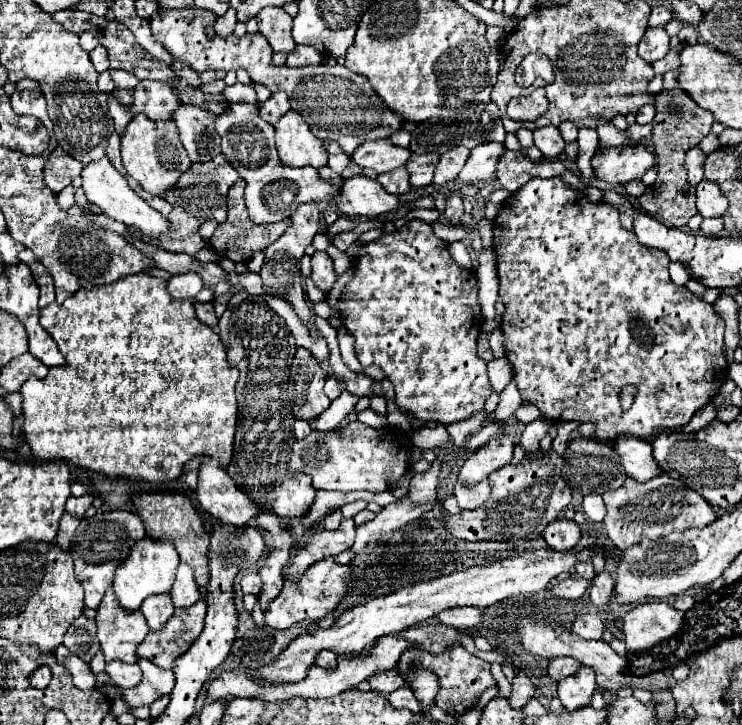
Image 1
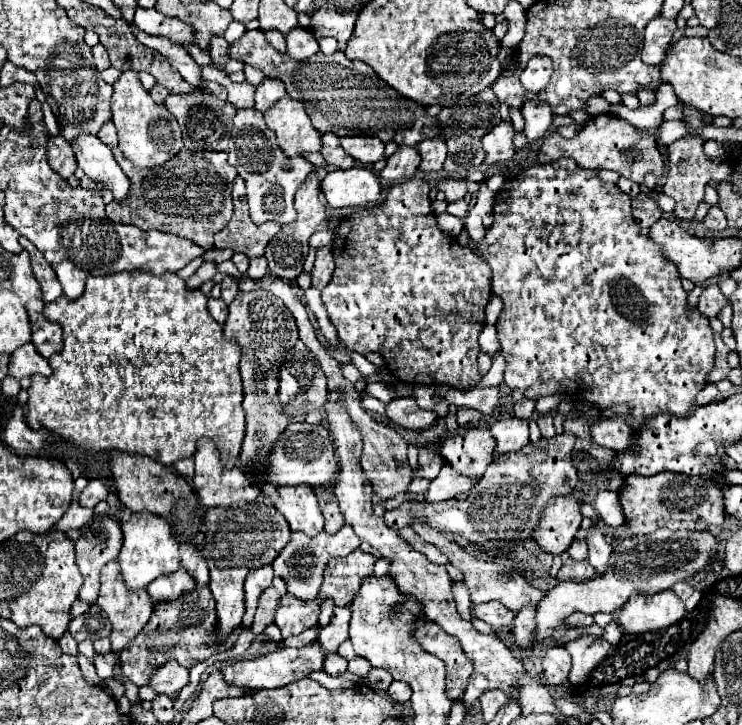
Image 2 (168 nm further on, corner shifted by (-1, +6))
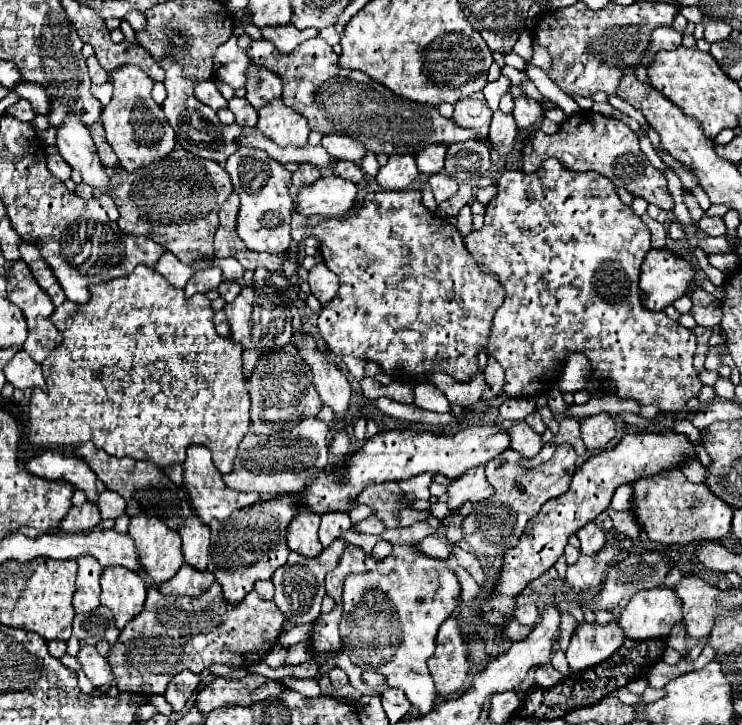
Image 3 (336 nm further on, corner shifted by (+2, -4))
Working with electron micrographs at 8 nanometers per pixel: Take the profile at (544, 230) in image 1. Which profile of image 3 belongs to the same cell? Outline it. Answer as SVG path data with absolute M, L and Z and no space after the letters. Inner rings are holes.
M549 158L545 160L539 170L525 174L519 170L509 170L503 172L503 176L497 180L497 196L487 204L487 212L485 212L485 224L479 230L473 230L469 236L465 236L465 246L471 252L471 256L475 258L477 264L485 266L489 272L499 276L499 282L503 284L507 296L503 306L495 312L493 318L493 328L491 328L491 338L489 338L489 354L503 366L505 370L505 392L511 398L527 398L527 396L541 396L547 392L547 386L551 386L551 380L557 380L563 368L563 362L569 354L573 352L585 352L585 354L597 354L595 364L591 364L593 376L601 378L603 382L613 382L617 386L617 396L621 398L635 398L641 406L653 404L659 406L665 412L671 410L681 410L689 398L697 398L699 390L703 388L697 370L693 366L693 354L697 348L697 340L695 334L687 328L683 328L679 322L669 320L665 316L665 312L651 312L641 304L639 298L639 268L647 256L647 252L651 250L651 232L647 230L647 226L643 224L643 220L631 210L631 206L625 206L619 200L619 194L613 186L611 180L603 178L601 174L595 172L587 172L587 174L575 174L573 170L567 170L565 166L561 166L561 162L557 158Z

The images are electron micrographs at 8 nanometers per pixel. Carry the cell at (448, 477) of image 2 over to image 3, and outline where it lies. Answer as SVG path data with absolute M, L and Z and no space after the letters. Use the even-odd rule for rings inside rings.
M475 466L473 470L467 470L461 478L457 478L449 486L449 508L457 508L465 502L481 502L493 494L493 486L485 478L485 466Z

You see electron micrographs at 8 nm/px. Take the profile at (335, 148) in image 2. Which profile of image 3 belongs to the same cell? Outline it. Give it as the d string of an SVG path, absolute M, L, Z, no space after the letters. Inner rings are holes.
M337 162L333 166L333 174L341 176L341 178L347 178L347 180L351 180L355 184L361 182L361 168L357 164L351 164L351 162Z

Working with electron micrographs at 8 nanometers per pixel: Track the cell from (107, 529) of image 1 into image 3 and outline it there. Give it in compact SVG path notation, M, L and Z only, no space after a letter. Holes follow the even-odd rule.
M91 556L77 558L77 564L79 570L77 570L77 584L75 584L77 590L73 596L73 608L75 612L91 612L99 606L99 596L101 596L99 578L103 568Z

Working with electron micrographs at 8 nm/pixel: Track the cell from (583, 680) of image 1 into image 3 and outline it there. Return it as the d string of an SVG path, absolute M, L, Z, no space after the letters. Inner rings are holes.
M611 620L607 624L579 622L571 638L569 650L565 652L571 672L579 672L607 660L623 646L623 642L625 634L623 630L619 630L617 620Z

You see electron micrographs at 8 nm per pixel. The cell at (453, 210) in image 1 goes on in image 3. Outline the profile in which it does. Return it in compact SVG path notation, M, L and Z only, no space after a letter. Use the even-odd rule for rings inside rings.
M435 174L435 176L431 176L429 178L429 184L431 184L431 188L433 188L433 194L435 194L435 200L437 202L443 202L443 200L447 200L447 198L451 198L455 192L457 192L457 182L455 180L451 180L451 178L447 178L445 174Z

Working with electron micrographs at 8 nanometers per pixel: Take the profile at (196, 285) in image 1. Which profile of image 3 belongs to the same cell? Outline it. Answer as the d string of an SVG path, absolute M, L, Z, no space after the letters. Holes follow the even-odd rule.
M211 266L211 268L207 268L207 270L199 270L199 272L195 272L191 278L189 278L189 282L187 282L187 286L185 286L185 296L187 298L191 298L193 294L197 294L197 292L209 292L209 290L215 290L219 284L223 282L223 278L221 278L221 268L217 268L217 266Z

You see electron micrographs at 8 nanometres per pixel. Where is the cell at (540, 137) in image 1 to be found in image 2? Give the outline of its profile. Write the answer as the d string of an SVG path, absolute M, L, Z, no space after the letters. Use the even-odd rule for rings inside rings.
M528 100L524 106L522 106L522 116L526 120L526 126L524 126L524 134L528 138L528 142L536 142L540 140L552 126L552 110L548 108L548 104L540 104L536 100Z

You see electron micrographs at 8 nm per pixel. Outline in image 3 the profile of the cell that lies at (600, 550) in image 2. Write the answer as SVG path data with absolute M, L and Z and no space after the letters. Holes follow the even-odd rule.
M589 522L587 526L579 528L577 538L581 540L581 552L585 552L589 556L599 552L603 548L603 544L605 544L605 532L595 522Z

